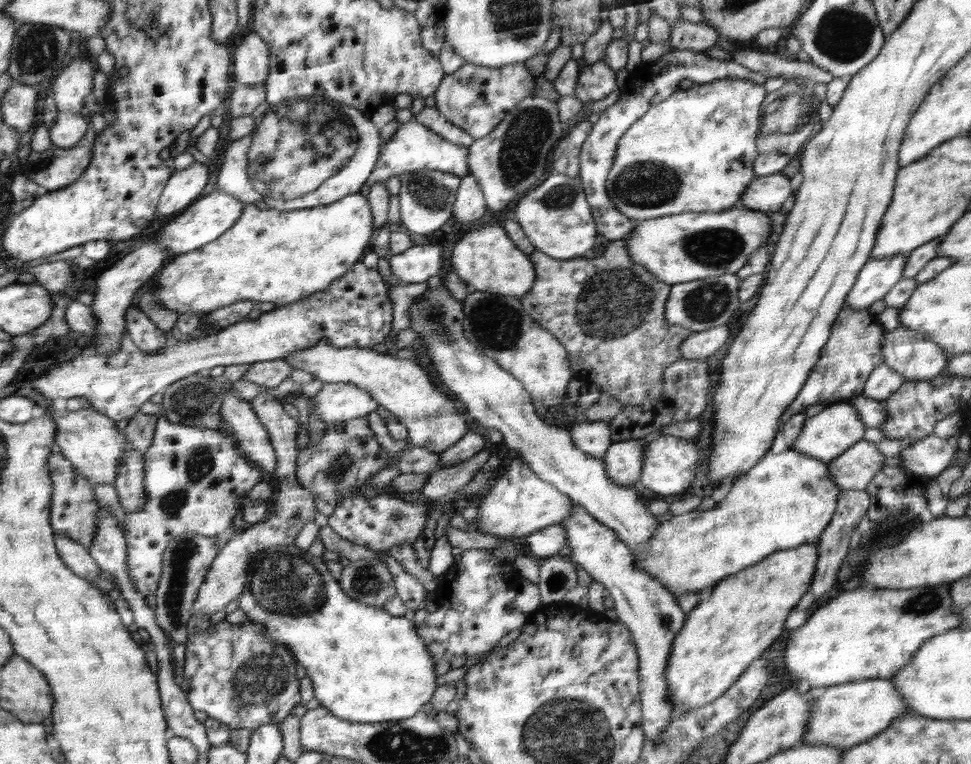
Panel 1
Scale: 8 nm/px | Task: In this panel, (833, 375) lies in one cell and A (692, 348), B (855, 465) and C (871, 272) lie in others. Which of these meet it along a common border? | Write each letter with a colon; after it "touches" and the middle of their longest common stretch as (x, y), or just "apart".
A: apart
B: apart
C: touches (856, 309)

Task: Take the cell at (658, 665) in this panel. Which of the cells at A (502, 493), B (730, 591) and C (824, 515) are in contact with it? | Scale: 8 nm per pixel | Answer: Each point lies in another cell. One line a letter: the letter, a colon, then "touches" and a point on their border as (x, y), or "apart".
A: touches (568, 517)
B: touches (669, 660)
C: touches (654, 577)

